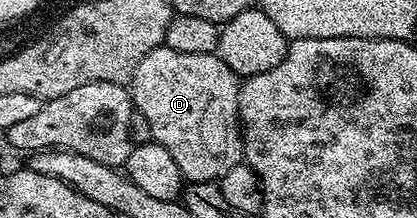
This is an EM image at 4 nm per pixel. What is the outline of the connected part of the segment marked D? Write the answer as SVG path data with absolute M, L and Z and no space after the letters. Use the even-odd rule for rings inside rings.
M158 47L139 59L131 78L133 108L148 120L152 140L171 154L171 159L175 159L175 167L179 167L186 182L220 182L221 177L242 160L243 129L239 124L241 86L237 73L231 71L231 67L227 67L227 63L223 63L216 53L183 55L183 51Z

